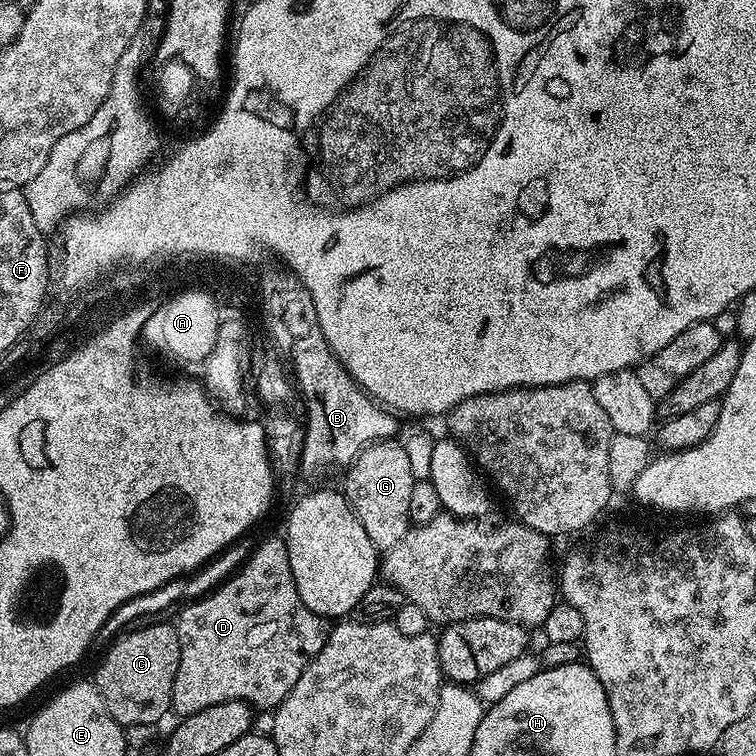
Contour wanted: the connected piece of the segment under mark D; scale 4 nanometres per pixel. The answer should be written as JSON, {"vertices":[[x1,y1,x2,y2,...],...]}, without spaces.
{"vertices":[[284,538,262,541,256,553,253,551,238,571,215,591,195,602,185,603,180,609,180,617,174,620,180,643,180,661,178,674,174,674,171,707,171,711,177,712,180,718,198,714,198,710,206,710,206,706,218,706,218,702,235,700,246,702,256,710,274,710,286,694,294,690,294,682,302,678,302,670,306,670,318,650,326,646,330,631,329,621,314,614,314,610,302,602,302,594,298,594,298,586,290,570,288,542]]}

